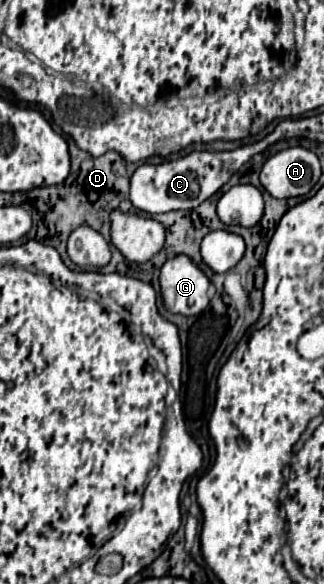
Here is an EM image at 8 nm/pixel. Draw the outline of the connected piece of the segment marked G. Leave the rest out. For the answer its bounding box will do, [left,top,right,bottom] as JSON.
[161,254,209,316]

